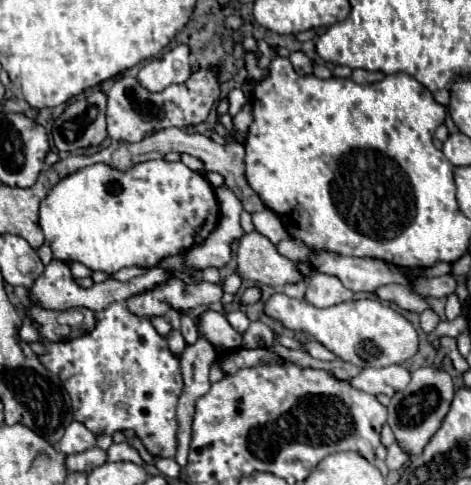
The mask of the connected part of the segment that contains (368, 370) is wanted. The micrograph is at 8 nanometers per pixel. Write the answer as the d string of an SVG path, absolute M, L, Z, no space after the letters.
M390 365L390 367L364 367L356 377L348 379L348 383L364 393L372 395L388 395L392 397L394 393L406 389L410 381L410 371L404 369L402 365Z

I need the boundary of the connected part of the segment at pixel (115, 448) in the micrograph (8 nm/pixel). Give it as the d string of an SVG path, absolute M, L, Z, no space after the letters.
M112 443L106 453L108 453L108 461L130 461L130 463L136 463L136 465L142 463L140 455L128 443L118 443L118 445Z

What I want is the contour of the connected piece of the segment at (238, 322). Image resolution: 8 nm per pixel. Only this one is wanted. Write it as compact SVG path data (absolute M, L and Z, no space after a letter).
M230 311L230 313L226 313L226 319L228 319L228 323L230 323L238 333L244 333L244 331L248 329L248 325L250 325L250 319L248 319L242 311Z

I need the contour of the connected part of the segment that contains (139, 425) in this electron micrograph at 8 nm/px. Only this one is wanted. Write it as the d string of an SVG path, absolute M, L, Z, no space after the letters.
M112 303L104 311L96 313L96 327L72 341L44 341L46 353L40 355L42 365L60 377L74 409L74 419L92 429L96 435L112 435L116 431L134 431L146 451L152 457L176 455L176 403L182 393L180 357L168 349L166 337L162 337L146 317L128 313L124 303Z

